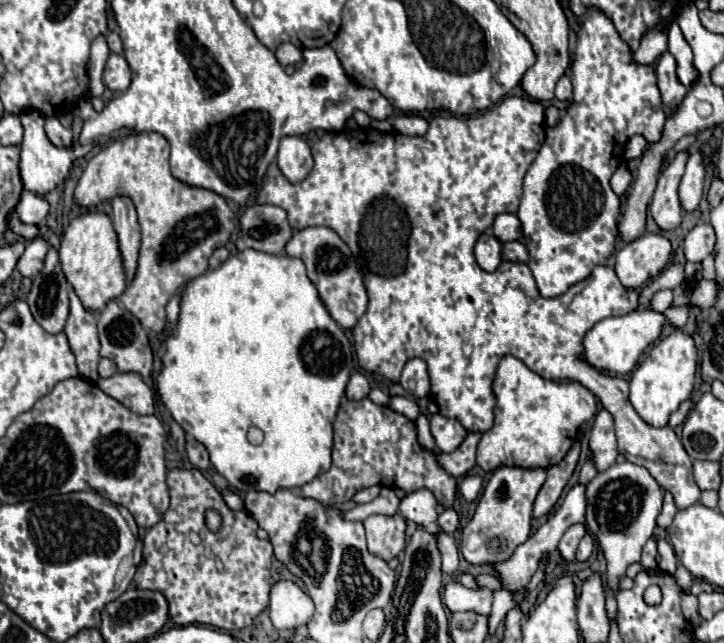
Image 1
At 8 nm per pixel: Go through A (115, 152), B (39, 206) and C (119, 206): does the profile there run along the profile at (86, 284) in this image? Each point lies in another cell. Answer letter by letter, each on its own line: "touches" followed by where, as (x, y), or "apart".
A: touches (123, 291)
B: apart
C: touches (118, 247)

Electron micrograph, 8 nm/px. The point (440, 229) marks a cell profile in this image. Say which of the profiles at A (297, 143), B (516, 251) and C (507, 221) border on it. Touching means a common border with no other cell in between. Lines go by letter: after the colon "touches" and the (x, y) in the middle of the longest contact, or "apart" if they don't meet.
A: touches (305, 177)
B: touches (514, 261)
C: touches (499, 213)

